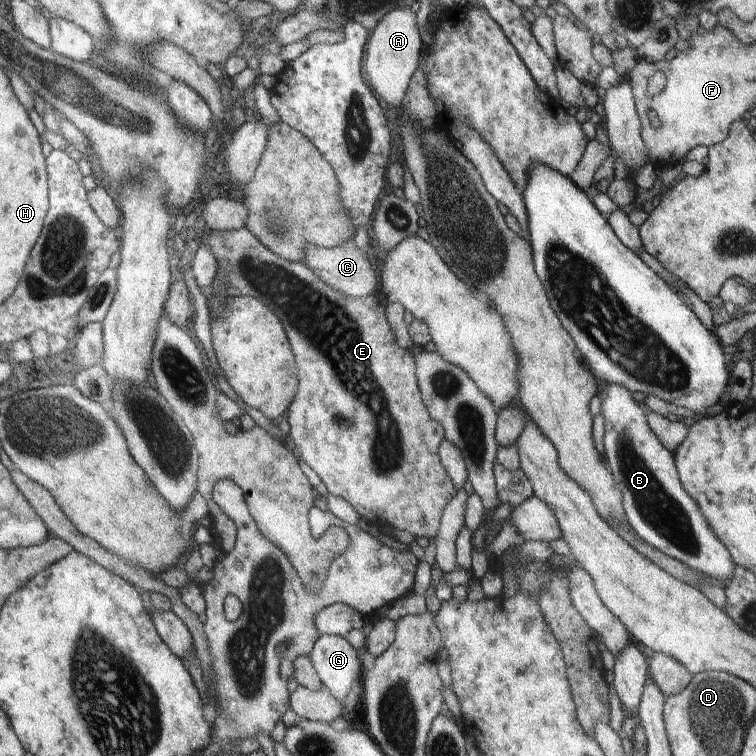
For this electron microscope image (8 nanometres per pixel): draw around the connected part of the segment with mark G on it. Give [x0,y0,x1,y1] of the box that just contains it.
[311,635,364,704]

